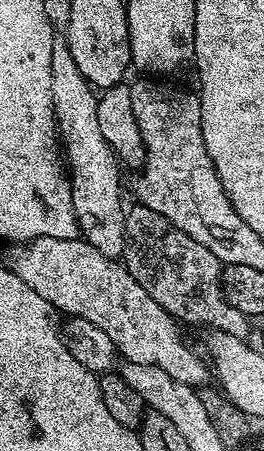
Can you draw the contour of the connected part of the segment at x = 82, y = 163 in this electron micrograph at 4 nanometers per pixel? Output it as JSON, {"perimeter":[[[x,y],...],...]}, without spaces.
{"perimeter":[[[56,36],[52,39],[50,96],[54,104],[58,141],[62,147],[63,157],[66,159],[66,173],[72,183],[74,216],[80,229],[79,237],[94,248],[98,248],[98,252],[102,252],[102,256],[119,259],[124,252],[124,215],[126,213],[126,206],[120,203],[120,170],[122,171],[122,166],[111,146],[103,139],[102,131],[98,126],[97,95],[94,93],[94,87],[84,79],[78,64],[74,64],[74,56],[70,56],[68,39],[64,36]]]}

